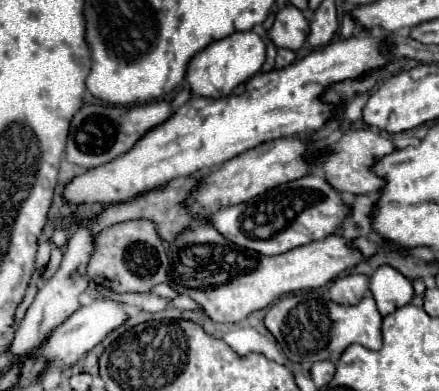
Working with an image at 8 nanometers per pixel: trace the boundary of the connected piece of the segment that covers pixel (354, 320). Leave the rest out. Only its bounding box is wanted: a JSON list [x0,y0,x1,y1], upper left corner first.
[264,287,382,365]

